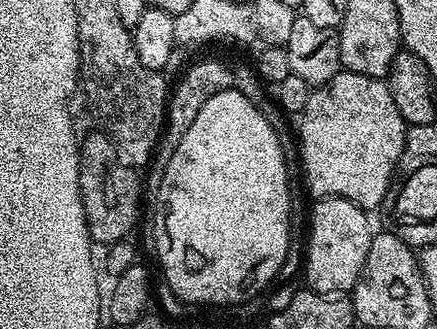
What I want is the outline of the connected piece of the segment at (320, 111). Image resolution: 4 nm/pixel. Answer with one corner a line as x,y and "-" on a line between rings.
342,71
336,73
323,86
314,88
307,99
307,107
299,114
301,121
301,169
305,172
305,185
314,198
342,197
359,208
373,211
385,200
397,164
403,155
406,124
395,99
391,99
388,84
382,78
368,77

